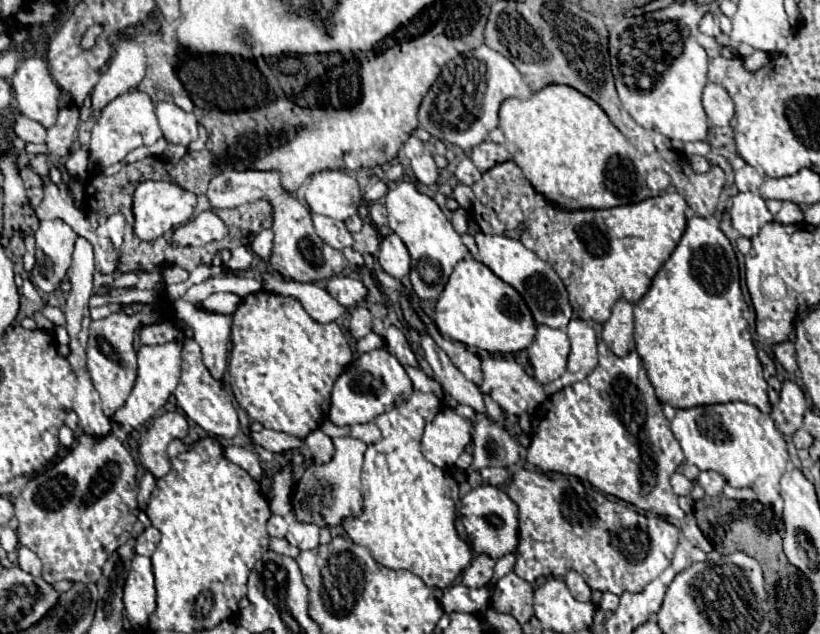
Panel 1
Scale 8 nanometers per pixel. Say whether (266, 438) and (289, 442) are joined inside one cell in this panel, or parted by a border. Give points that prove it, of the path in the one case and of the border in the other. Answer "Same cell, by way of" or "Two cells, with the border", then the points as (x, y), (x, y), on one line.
Same cell, by way of (277, 437)

